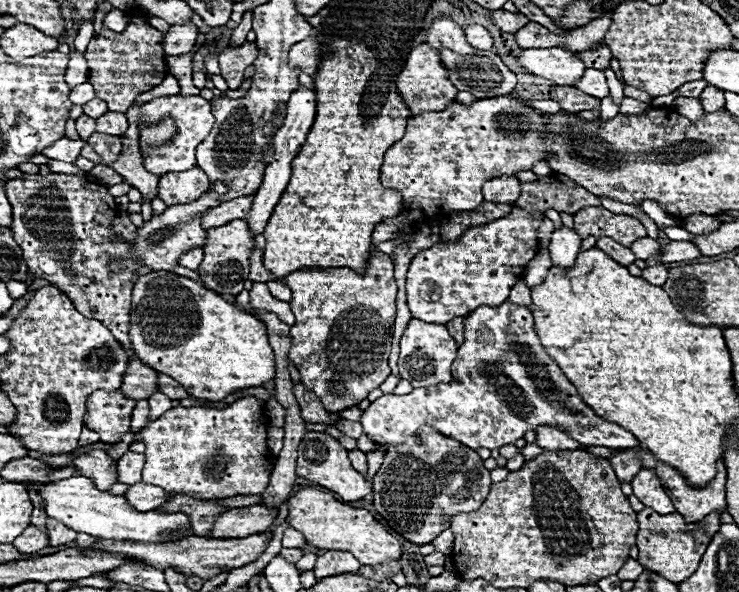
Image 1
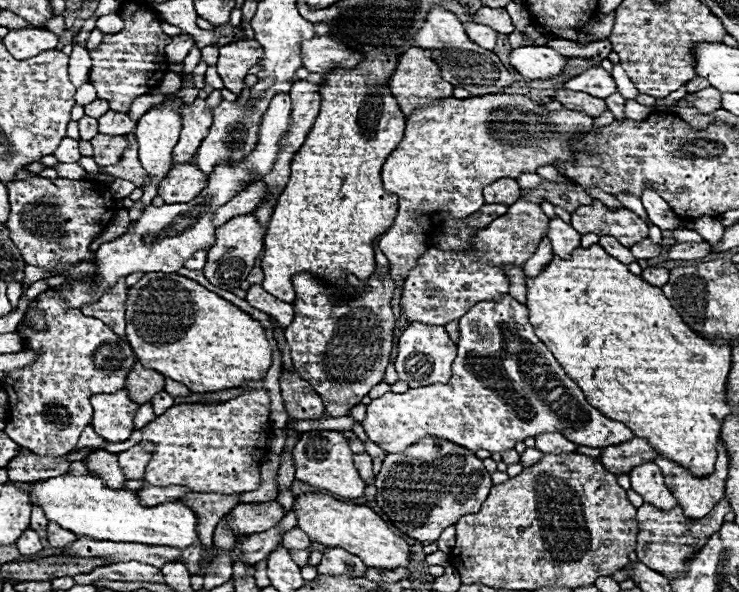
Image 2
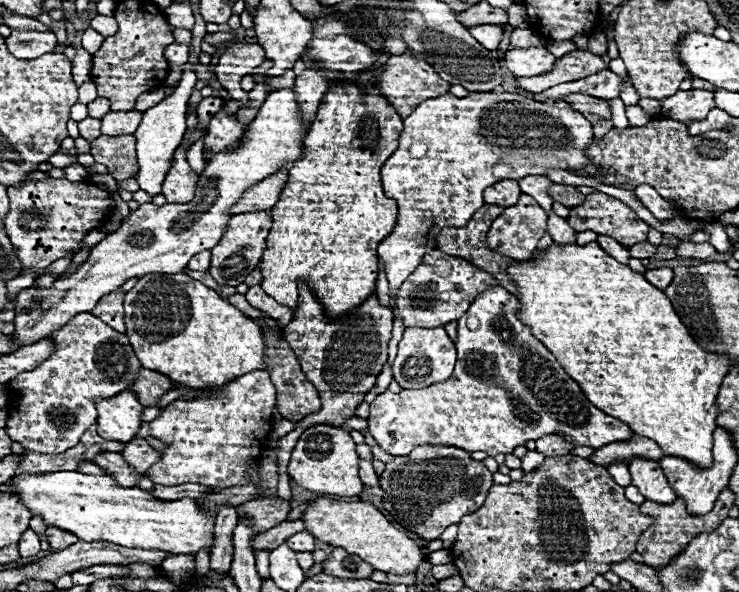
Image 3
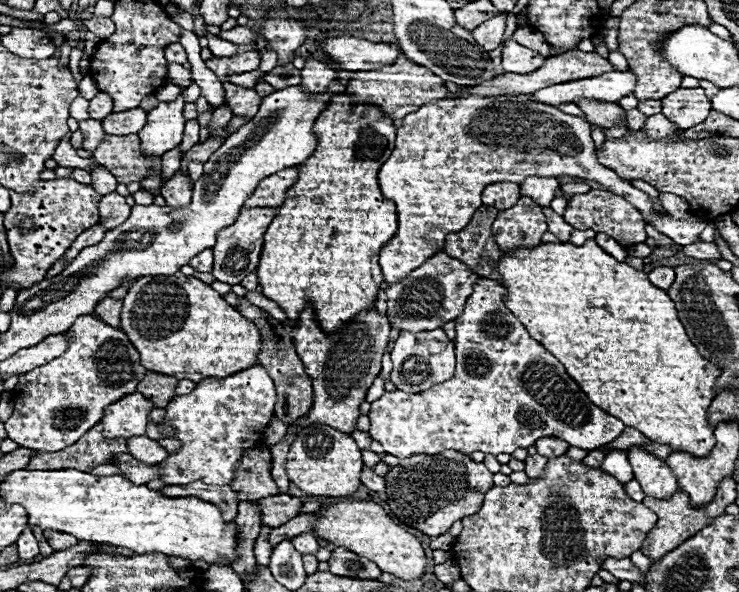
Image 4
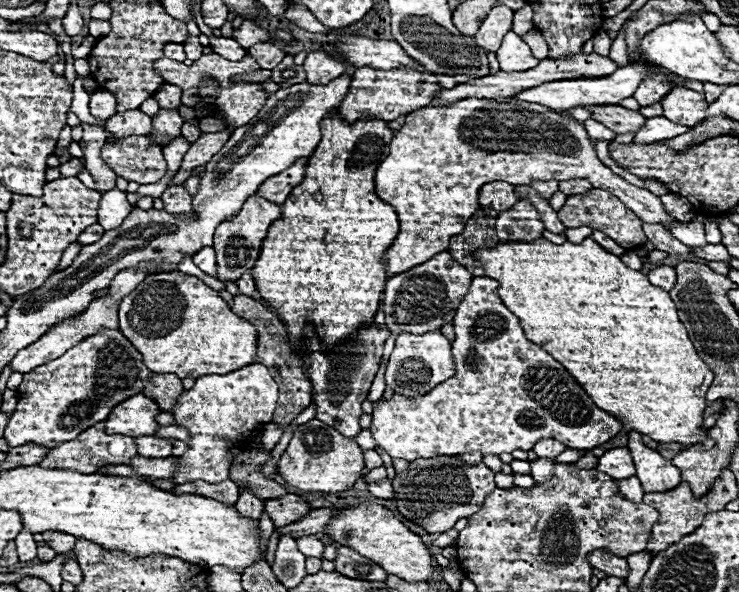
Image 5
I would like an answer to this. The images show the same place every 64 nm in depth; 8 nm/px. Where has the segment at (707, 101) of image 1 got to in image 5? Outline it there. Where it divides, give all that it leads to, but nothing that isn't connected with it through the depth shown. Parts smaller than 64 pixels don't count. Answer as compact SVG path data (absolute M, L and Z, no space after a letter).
M676 86L674 92L666 94L660 100L660 104L668 120L688 128L700 124L706 118L706 108L708 108L708 102L702 92L682 88L682 86Z

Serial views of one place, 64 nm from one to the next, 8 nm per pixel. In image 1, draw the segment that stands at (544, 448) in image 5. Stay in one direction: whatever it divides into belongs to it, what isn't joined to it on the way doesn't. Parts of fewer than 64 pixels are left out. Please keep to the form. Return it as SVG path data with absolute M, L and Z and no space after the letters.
M540 426L540 428L536 430L536 442L540 444L540 448L544 448L544 450L554 450L554 452L580 448L580 444L578 444L574 438L570 438L564 430L552 428L552 426Z

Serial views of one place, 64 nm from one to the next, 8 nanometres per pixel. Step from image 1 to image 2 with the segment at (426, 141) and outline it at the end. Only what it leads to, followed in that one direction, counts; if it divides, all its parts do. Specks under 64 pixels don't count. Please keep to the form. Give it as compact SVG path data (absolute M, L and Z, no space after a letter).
M486 94L486 96L472 96L468 100L446 98L434 106L420 108L416 114L408 116L406 132L402 142L390 152L382 166L382 182L384 190L398 194L400 210L394 224L380 240L380 250L386 254L390 262L392 278L396 280L396 294L392 300L392 309L396 324L400 317L400 282L408 276L410 268L414 268L418 256L426 252L424 246L426 232L432 232L450 218L466 218L482 208L482 188L498 178L516 178L522 172L536 172L538 166L554 164L556 160L572 160L568 150L568 140L576 134L584 132L592 126L592 116L584 112L570 112L566 108L558 112L548 112L540 104L532 102L520 94Z

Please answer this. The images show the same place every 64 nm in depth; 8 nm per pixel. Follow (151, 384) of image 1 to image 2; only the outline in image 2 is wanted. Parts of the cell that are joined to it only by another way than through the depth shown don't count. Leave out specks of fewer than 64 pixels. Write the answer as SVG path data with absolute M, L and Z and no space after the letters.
M136 362L128 374L126 390L128 390L128 396L136 404L146 404L154 398L154 394L164 390L164 376L160 372L144 368L142 364Z

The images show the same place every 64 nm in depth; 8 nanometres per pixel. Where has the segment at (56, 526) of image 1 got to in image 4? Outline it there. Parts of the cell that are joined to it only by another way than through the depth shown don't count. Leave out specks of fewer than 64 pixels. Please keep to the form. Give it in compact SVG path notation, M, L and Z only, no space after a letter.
M46 530L44 532L44 538L48 540L48 544L54 548L54 550L66 550L74 544L78 544L78 538L66 534L66 532L58 532L58 530Z

